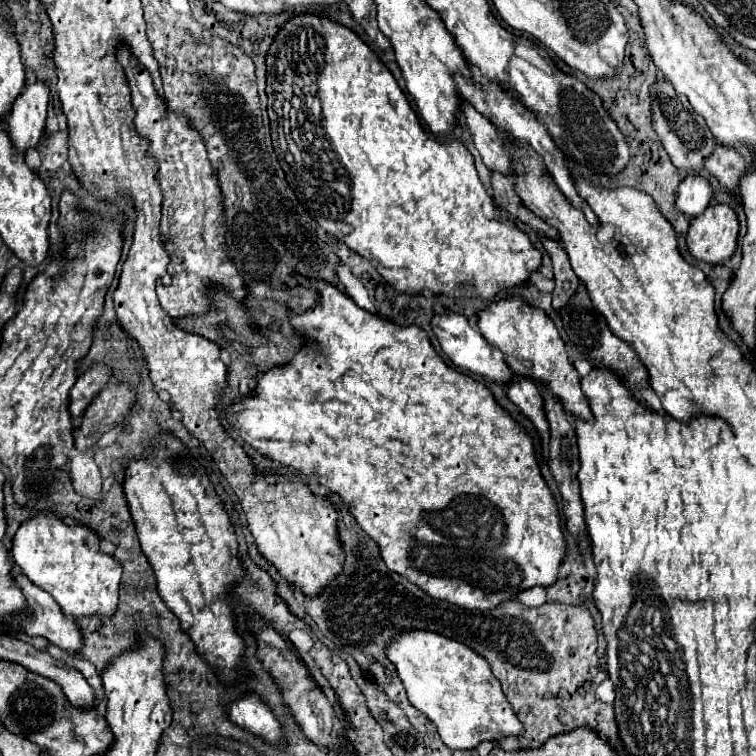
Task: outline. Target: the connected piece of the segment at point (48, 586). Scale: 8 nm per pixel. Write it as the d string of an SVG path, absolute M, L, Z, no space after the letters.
M37 514L35 518L21 524L13 538L13 560L21 568L21 572L41 590L49 592L55 602L61 606L65 616L83 618L83 616L113 616L119 602L119 580L121 566L113 556L107 556L99 550L99 536L85 526L69 526L59 516L53 514Z

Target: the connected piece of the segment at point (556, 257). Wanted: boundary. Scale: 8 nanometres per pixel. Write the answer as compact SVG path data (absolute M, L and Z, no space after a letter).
M543 240L543 248L549 252L553 260L553 272L555 272L555 292L553 292L553 310L561 312L561 308L567 306L569 298L577 292L579 278L573 272L569 258L559 242L555 240Z

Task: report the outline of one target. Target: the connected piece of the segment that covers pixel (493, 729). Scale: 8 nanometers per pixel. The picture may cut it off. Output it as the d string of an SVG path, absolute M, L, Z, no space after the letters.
M403 632L387 646L387 658L395 664L409 702L435 724L449 748L473 750L485 740L523 736L523 724L519 724L489 664L465 644L435 632Z

